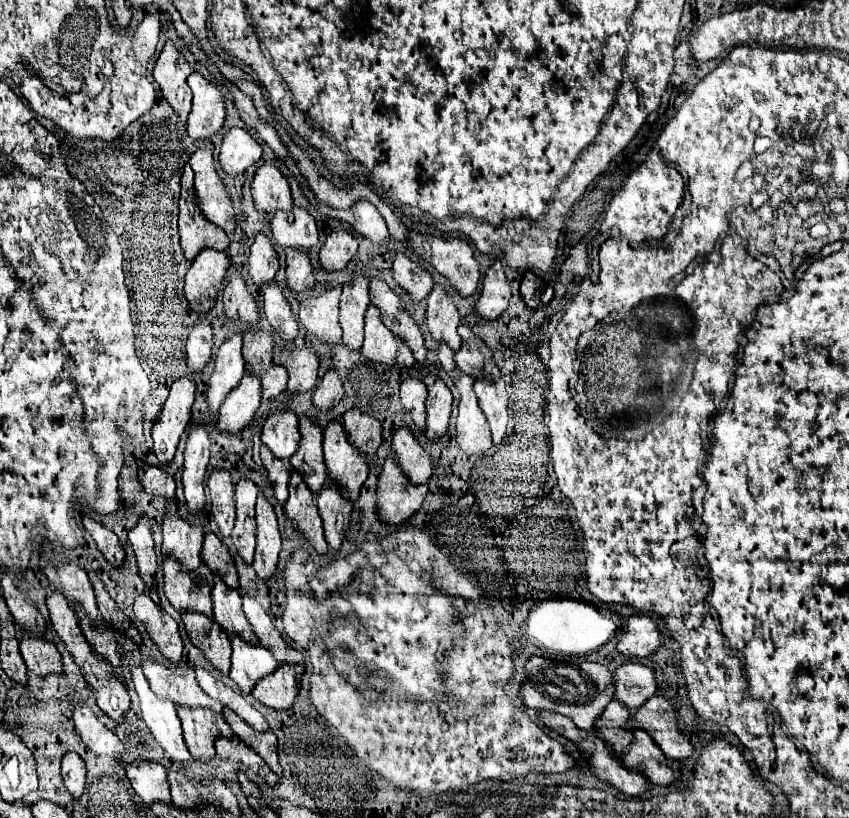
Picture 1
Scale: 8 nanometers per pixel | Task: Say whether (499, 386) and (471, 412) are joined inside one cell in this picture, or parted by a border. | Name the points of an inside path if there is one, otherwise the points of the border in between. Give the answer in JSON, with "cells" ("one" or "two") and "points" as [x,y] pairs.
{"cells":"two","points":[[476,380],[474,390],[479,407],[481,407],[481,411],[483,411],[489,422],[492,433],[492,446]]}

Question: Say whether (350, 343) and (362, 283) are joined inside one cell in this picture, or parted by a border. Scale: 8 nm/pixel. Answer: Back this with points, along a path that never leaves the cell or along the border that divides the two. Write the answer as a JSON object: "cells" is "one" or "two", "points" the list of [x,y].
{"cells":"one","points":[[359,311]]}

